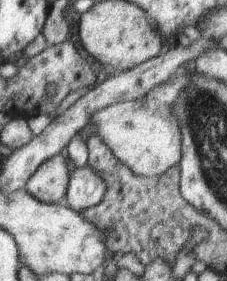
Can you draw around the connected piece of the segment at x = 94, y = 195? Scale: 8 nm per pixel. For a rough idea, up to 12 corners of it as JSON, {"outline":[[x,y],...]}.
{"outline":[[86,164],[71,173],[64,204],[83,214],[107,191]]}

